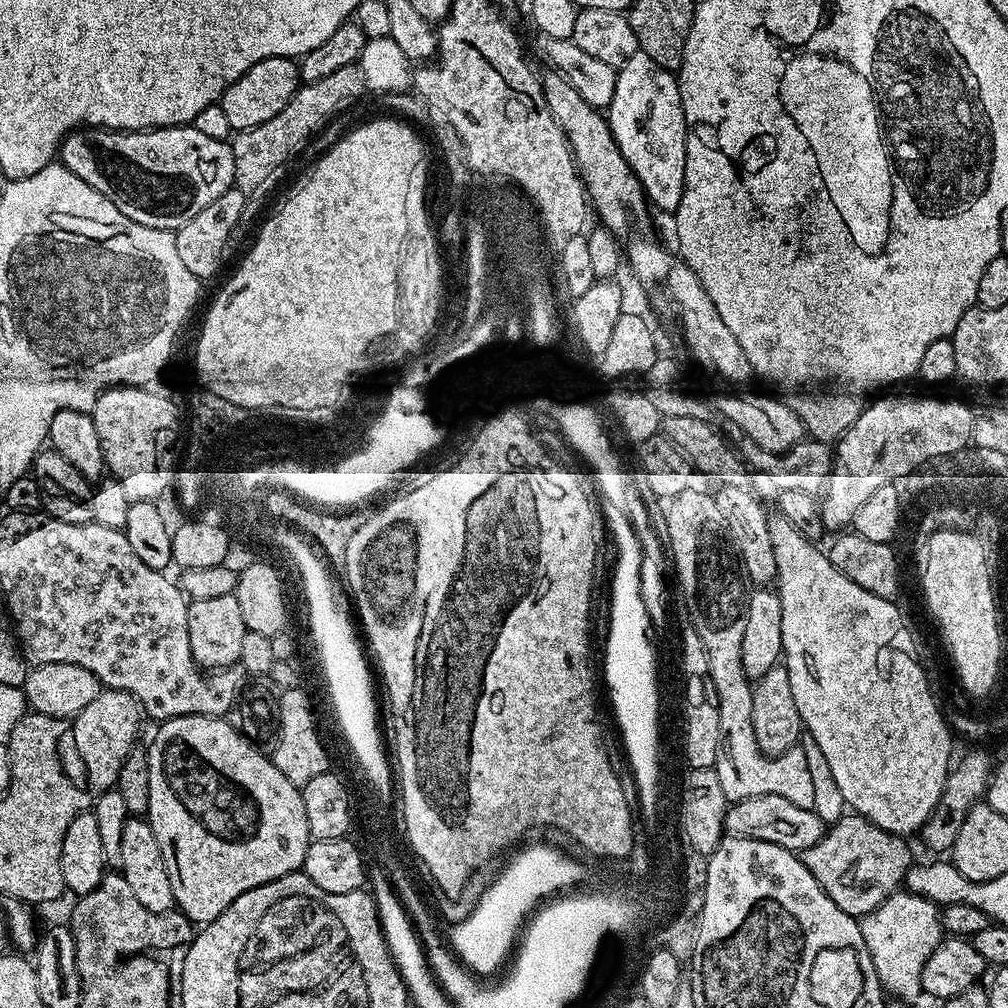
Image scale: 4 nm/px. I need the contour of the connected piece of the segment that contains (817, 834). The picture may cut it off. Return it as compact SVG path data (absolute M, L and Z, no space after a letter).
M766 794L735 801L724 816L724 831L730 836L770 842L799 854L824 837L826 826L811 808L794 806L794 802L789 802L778 794Z

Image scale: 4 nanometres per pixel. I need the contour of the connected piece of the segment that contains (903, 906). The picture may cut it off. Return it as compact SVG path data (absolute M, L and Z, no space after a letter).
M897 890L874 911L859 917L866 950L874 962L880 986L889 997L905 1002L921 999L922 966L942 939L940 914L941 909L932 901L907 890Z

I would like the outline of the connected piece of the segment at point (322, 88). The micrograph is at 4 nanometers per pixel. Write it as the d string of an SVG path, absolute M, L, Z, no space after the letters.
M359 63L342 66L342 70L334 70L334 74L329 74L326 78L322 78L313 84L301 83L300 88L294 94L294 98L290 98L290 102L286 102L284 109L279 114L274 114L274 118L262 122L262 126L237 131L231 137L234 174L236 175L235 187L239 188L240 193L246 198L264 196L267 192L274 191L279 186L280 179L287 174L288 167L299 158L300 151L311 142L312 136L318 135L339 112L344 112L351 104L358 103L360 95L365 95L365 92L364 79Z

